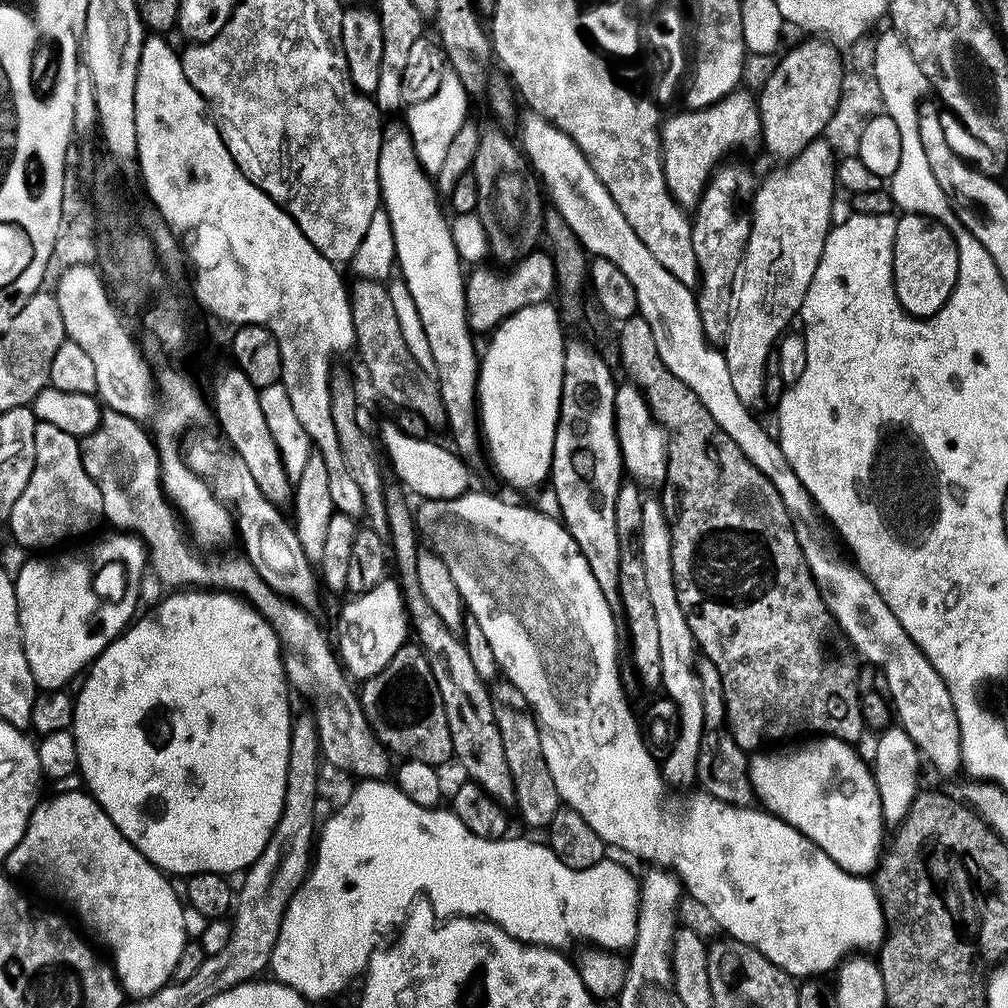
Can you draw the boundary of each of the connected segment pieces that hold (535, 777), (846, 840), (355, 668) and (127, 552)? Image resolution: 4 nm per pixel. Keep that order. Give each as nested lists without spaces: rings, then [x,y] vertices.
[[[500,682],[495,685],[495,688],[496,725],[498,734],[502,738],[502,754],[506,754],[506,766],[512,775],[514,808],[520,811],[521,818],[530,827],[547,829],[554,814],[562,807],[562,801],[554,786],[554,778],[550,778],[546,758],[542,754],[540,726],[536,723],[536,717],[531,711],[520,705],[520,691],[513,684]]]
[[[836,736],[800,743],[804,742],[789,752],[760,750],[749,759],[748,778],[755,799],[818,845],[842,870],[862,877],[875,873],[886,844],[886,829],[871,767],[860,761],[849,741]]]
[[[395,579],[380,580],[378,586],[353,595],[351,599],[336,620],[336,632],[340,635],[338,652],[347,675],[353,681],[367,682],[381,675],[387,669],[390,658],[405,647],[407,640],[404,639],[410,636],[410,619],[403,591]]]
[[[112,535],[116,536],[108,536],[81,552],[72,552],[69,556],[58,557],[57,560],[28,560],[21,566],[20,573],[15,573],[20,637],[37,689],[63,689],[64,683],[74,679],[76,675],[79,677],[99,656],[101,650],[133,623],[137,615],[140,583],[143,582],[144,572],[146,576],[146,569],[149,567],[148,553],[139,536]]]

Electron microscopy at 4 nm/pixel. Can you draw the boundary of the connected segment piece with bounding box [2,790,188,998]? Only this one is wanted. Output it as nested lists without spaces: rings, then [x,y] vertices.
[[[79,791],[60,792],[49,800],[41,799],[30,814],[18,846],[14,846],[2,861],[3,867],[8,867],[9,873],[25,868],[46,887],[65,896],[77,918],[112,951],[110,963],[125,993],[132,998],[149,996],[173,979],[172,971],[184,956],[184,943],[188,940],[188,928],[184,925],[185,905],[178,892],[176,897],[173,881],[117,830],[102,806],[98,806],[87,791]]]

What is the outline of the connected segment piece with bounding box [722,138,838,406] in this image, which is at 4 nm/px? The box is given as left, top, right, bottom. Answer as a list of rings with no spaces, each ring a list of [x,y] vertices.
[[[827,139],[811,140],[802,151],[783,165],[781,172],[772,172],[764,181],[759,181],[750,201],[752,225],[750,238],[738,270],[734,274],[734,286],[730,298],[730,326],[722,342],[722,351],[726,366],[730,369],[730,382],[740,401],[747,406],[754,405],[764,392],[764,371],[769,371],[770,357],[781,336],[784,335],[791,320],[797,319],[806,290],[810,290],[810,278],[818,270],[822,258],[824,240],[833,227],[832,199],[838,193],[836,183],[836,165],[834,149]]]

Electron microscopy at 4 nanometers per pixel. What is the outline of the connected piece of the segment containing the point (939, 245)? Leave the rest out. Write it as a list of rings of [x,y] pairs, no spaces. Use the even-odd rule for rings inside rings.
[[[905,212],[896,221],[892,251],[892,285],[905,312],[917,318],[933,316],[950,298],[958,278],[956,237],[931,216]]]

